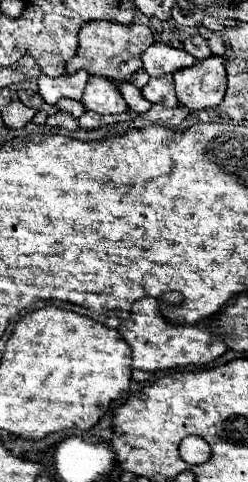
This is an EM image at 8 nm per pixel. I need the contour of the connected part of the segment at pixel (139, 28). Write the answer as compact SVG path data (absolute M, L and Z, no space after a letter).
M88 21L80 29L80 47L78 53L66 63L66 73L76 73L80 69L86 69L92 75L102 75L114 81L128 79L134 71L142 67L142 51L146 51L148 45L154 43L154 33L148 25L142 23L110 23L110 21Z

